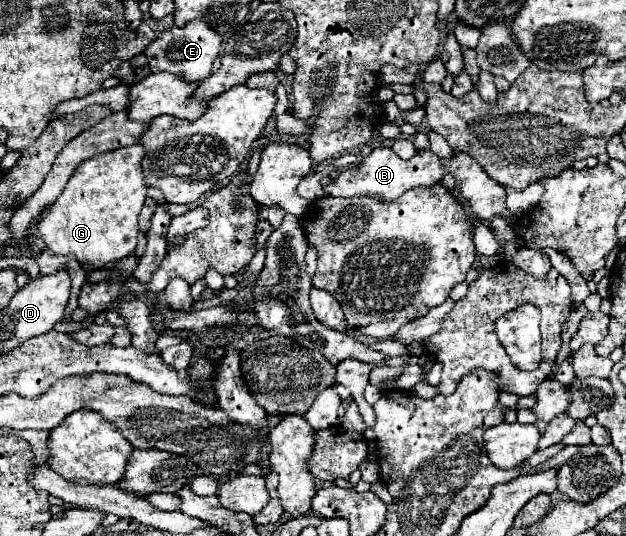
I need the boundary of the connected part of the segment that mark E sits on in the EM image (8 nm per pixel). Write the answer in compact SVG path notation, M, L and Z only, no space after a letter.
M194 20L182 28L174 26L162 34L158 34L158 38L152 42L152 46L148 46L148 50L144 50L144 54L148 56L148 66L154 74L170 72L170 74L182 76L188 84L198 84L212 72L212 62L220 54L220 48L222 48L222 36L218 36L218 32L210 30L210 26L206 26L206 22Z

